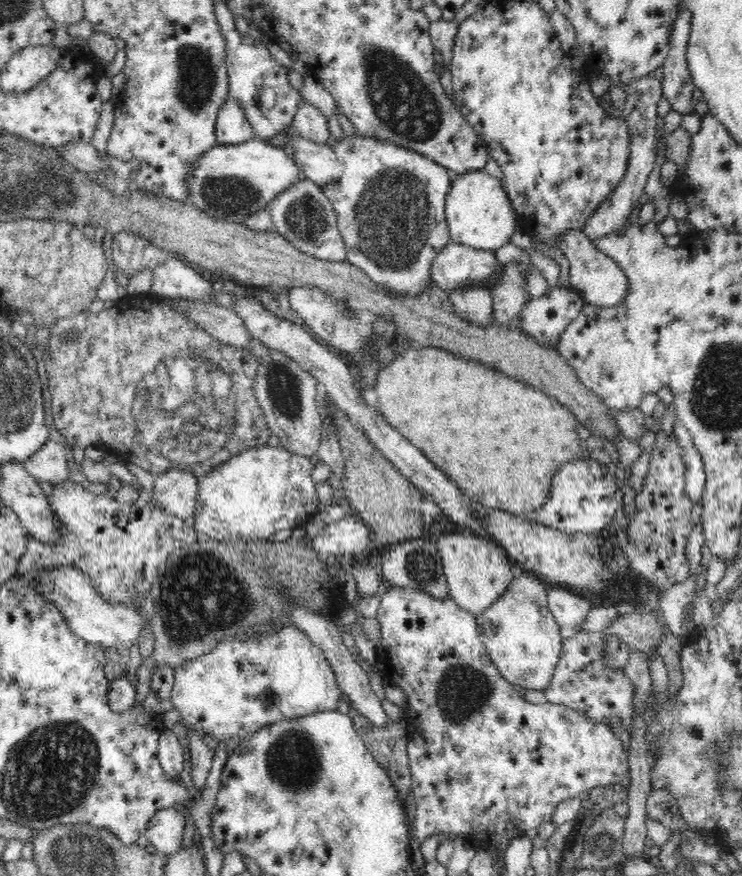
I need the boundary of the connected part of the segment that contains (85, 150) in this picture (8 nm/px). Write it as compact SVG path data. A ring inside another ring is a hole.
M72 142L72 144L66 144L66 146L56 147L56 151L74 168L90 175L95 175L100 171L105 171L107 174L110 171L108 156L100 156L92 143Z

